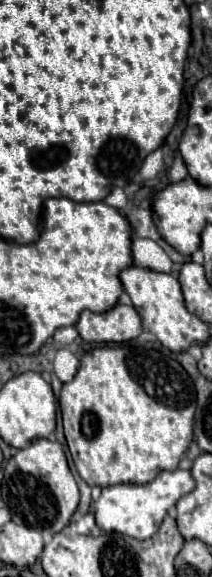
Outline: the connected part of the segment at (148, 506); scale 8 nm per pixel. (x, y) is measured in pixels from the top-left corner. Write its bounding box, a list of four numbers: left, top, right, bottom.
[92,470,194,540]

